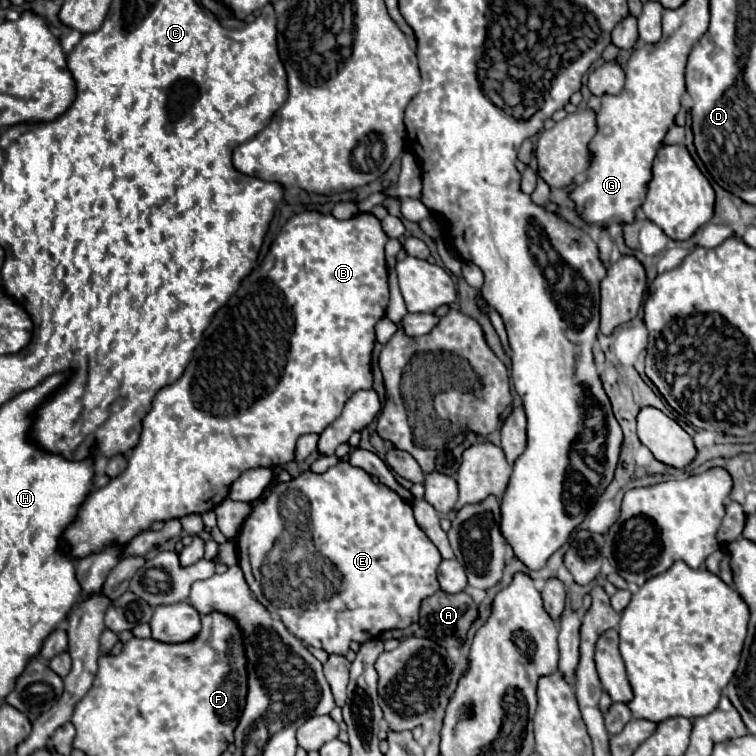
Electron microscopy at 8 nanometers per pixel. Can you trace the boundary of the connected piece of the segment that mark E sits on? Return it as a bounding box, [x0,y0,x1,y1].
[237,461,441,655]

